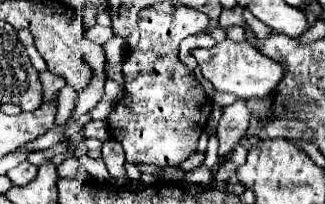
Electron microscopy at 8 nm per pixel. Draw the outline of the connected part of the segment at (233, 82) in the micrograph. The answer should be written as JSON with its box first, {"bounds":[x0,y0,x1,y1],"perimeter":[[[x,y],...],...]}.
{"bounds":[193,40,283,100],"perimeter":[[[223,40],[219,44],[215,44],[213,48],[193,50],[193,56],[199,62],[199,68],[205,76],[205,80],[209,80],[217,92],[231,92],[243,100],[255,98],[255,96],[263,98],[263,96],[271,94],[275,90],[275,86],[283,80],[283,66],[273,62],[271,58],[263,56],[247,40],[239,42],[239,44],[231,42],[231,40]]]}

